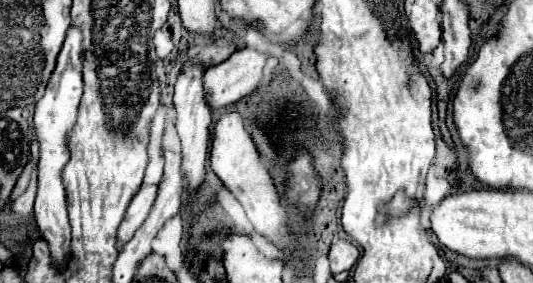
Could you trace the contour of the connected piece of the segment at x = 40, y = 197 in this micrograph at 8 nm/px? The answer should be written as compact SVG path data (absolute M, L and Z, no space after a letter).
M71 26L67 30L67 38L63 42L63 48L57 58L57 66L53 70L53 76L47 84L47 90L43 98L35 104L33 112L33 130L39 140L39 166L37 166L37 198L35 198L35 220L41 230L41 236L49 242L51 254L55 256L55 264L63 264L69 254L69 242L71 242L71 228L67 220L67 208L65 208L65 186L61 172L69 158L67 148L67 134L75 126L77 120L77 108L83 94L83 34L77 26Z

